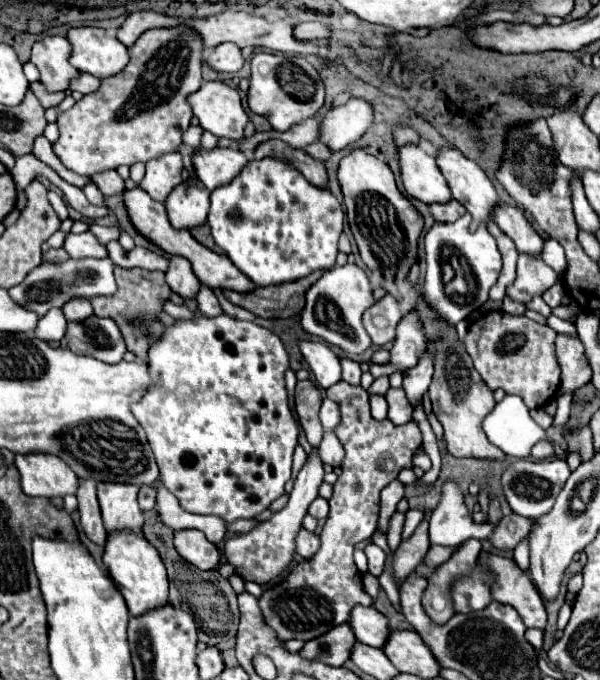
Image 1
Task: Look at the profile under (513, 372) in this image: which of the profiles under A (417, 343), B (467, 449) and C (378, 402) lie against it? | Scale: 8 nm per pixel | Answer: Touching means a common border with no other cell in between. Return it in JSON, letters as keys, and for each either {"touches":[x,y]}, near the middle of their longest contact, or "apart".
{"A":"apart","B":{"touches":[476,368]},"C":"apart"}

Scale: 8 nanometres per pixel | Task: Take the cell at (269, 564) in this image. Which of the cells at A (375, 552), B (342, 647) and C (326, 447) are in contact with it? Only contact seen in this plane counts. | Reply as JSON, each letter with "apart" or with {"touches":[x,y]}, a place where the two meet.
{"A":"apart","B":"apart","C":{"touches":[319,455]}}

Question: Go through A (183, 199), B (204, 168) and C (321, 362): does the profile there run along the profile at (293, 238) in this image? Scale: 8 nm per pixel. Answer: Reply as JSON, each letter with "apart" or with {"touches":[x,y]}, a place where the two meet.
{"A":{"touches":[209,206]},"B":{"touches":[232,179]},"C":"apart"}

